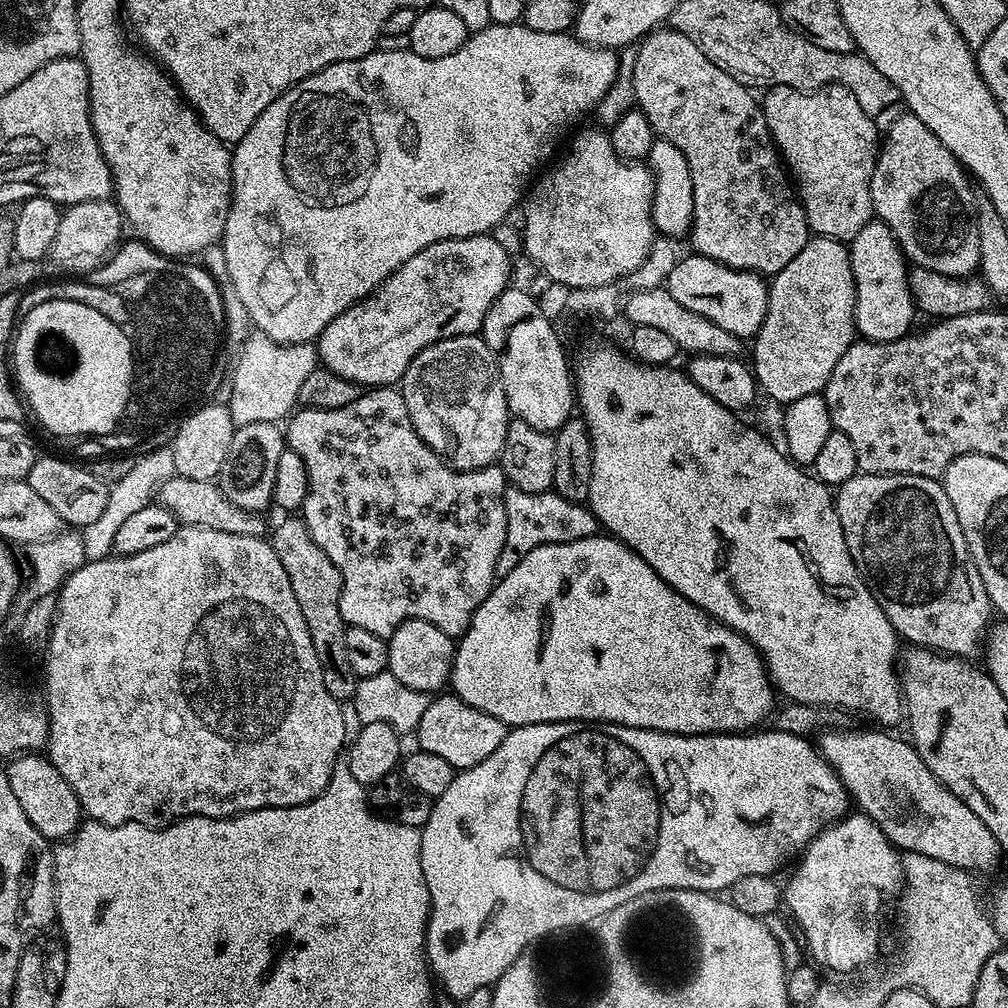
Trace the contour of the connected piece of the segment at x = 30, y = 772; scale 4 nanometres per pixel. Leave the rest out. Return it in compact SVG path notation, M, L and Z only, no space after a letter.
M21 754L13 756L7 761L6 771L10 790L14 790L14 798L18 798L18 806L26 813L26 818L50 842L63 842L80 827L82 823L82 809L78 802L78 794L58 774L58 770L44 754Z

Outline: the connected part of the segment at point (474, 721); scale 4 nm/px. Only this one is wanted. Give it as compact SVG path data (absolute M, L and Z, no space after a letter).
M455 694L437 695L429 702L422 720L414 731L419 751L438 754L438 758L446 758L450 766L463 770L490 758L498 746L502 746L506 725L498 718L486 714L482 710L474 710L466 702L462 702Z

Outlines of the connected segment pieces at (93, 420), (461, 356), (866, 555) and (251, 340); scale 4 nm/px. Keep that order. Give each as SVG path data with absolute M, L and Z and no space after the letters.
M51 300L42 302L42 306L34 306L34 310L19 321L14 333L10 345L10 364L14 369L15 383L31 415L33 412L42 427L60 436L104 436L120 423L120 415L132 395L134 365L132 342L127 332L82 302Z
M479 335L459 336L426 346L410 362L398 385L412 428L459 472L497 463L504 449L510 413L502 390L500 361Z
M860 472L850 477L844 484L835 489L836 513L838 522L842 522L842 534L846 546L850 550L850 558L854 558L854 566L860 571L860 576L867 582L868 589L876 593L878 606L882 606L882 614L890 618L892 629L901 641L917 648L928 648L945 656L959 656L961 658L976 658L981 655L986 643L986 633L990 628L990 621L994 616L994 609L990 598L986 594L986 586L968 554L966 538L962 534L962 526L958 526L958 514L954 514L954 506L950 506L950 498L946 498L946 490L939 479L931 476L911 476L911 474L870 474Z
M259 330L251 331L241 343L242 352L230 376L231 398L228 409L237 427L253 422L279 423L297 407L298 392L308 375L319 365L319 349L315 343L283 345Z

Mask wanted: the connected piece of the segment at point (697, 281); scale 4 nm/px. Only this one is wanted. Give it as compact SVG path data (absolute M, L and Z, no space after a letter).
M688 254L685 260L678 261L669 270L666 281L674 302L741 338L755 337L762 326L768 305L768 286L769 281L759 272L740 272L737 268L695 254Z

